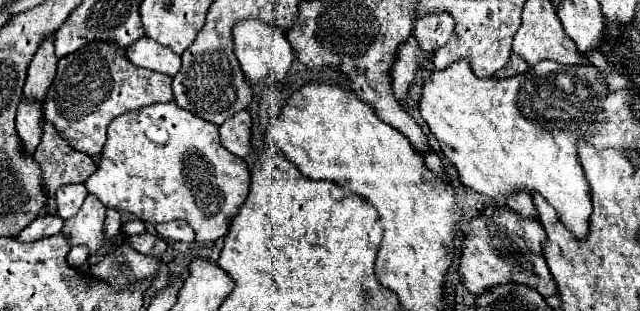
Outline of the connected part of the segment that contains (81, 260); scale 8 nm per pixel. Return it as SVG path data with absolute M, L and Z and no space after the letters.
M73 247L71 253L69 253L69 265L73 265L73 267L87 265L87 259L89 259L89 249L87 247Z

